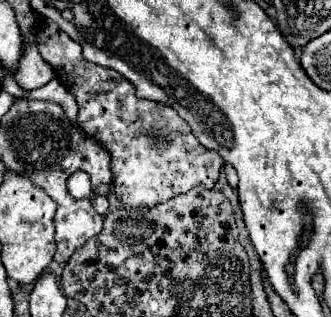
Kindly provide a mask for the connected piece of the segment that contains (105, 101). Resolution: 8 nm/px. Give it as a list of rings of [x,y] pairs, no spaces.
[[[55,32],[47,42],[39,44],[39,54],[55,70],[55,78],[77,100],[77,124],[111,154],[115,194],[125,206],[151,208],[195,186],[215,186],[223,160],[195,140],[189,124],[171,106],[139,100],[129,80],[123,80],[111,68],[87,62],[81,46],[65,32]]]

